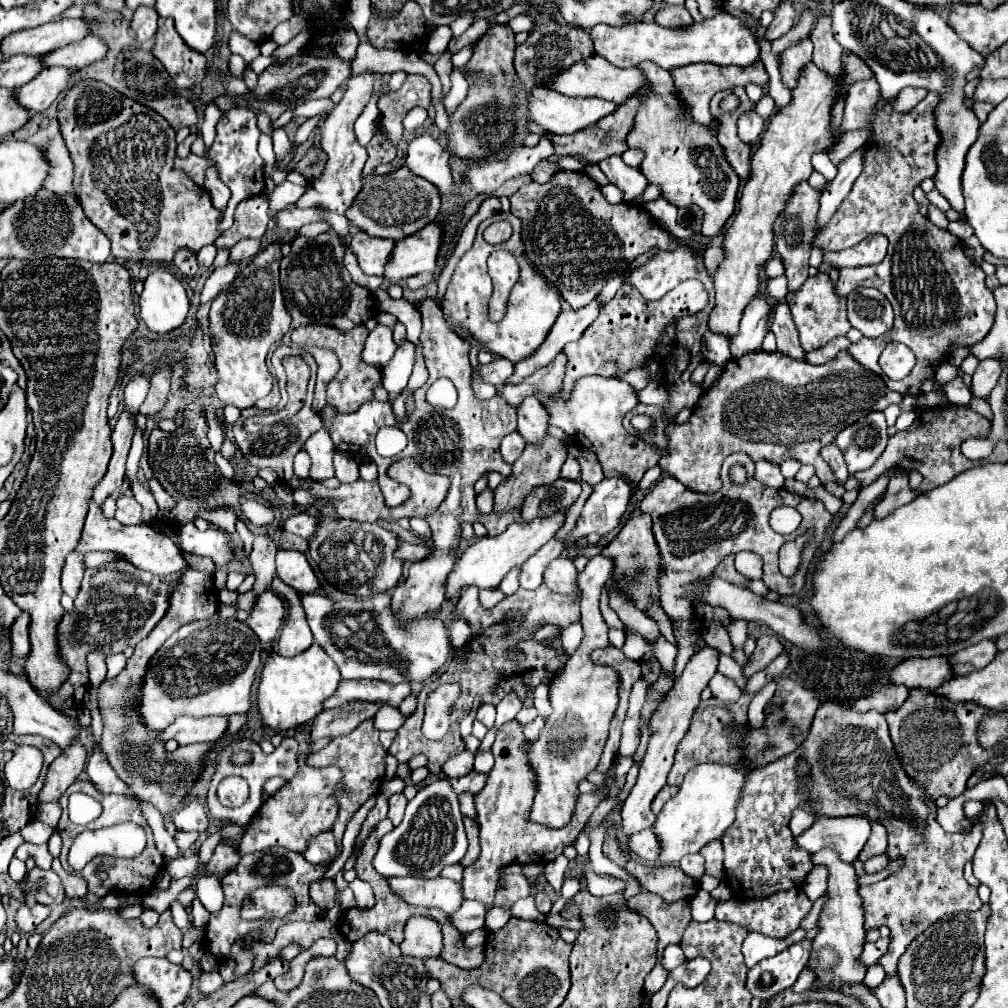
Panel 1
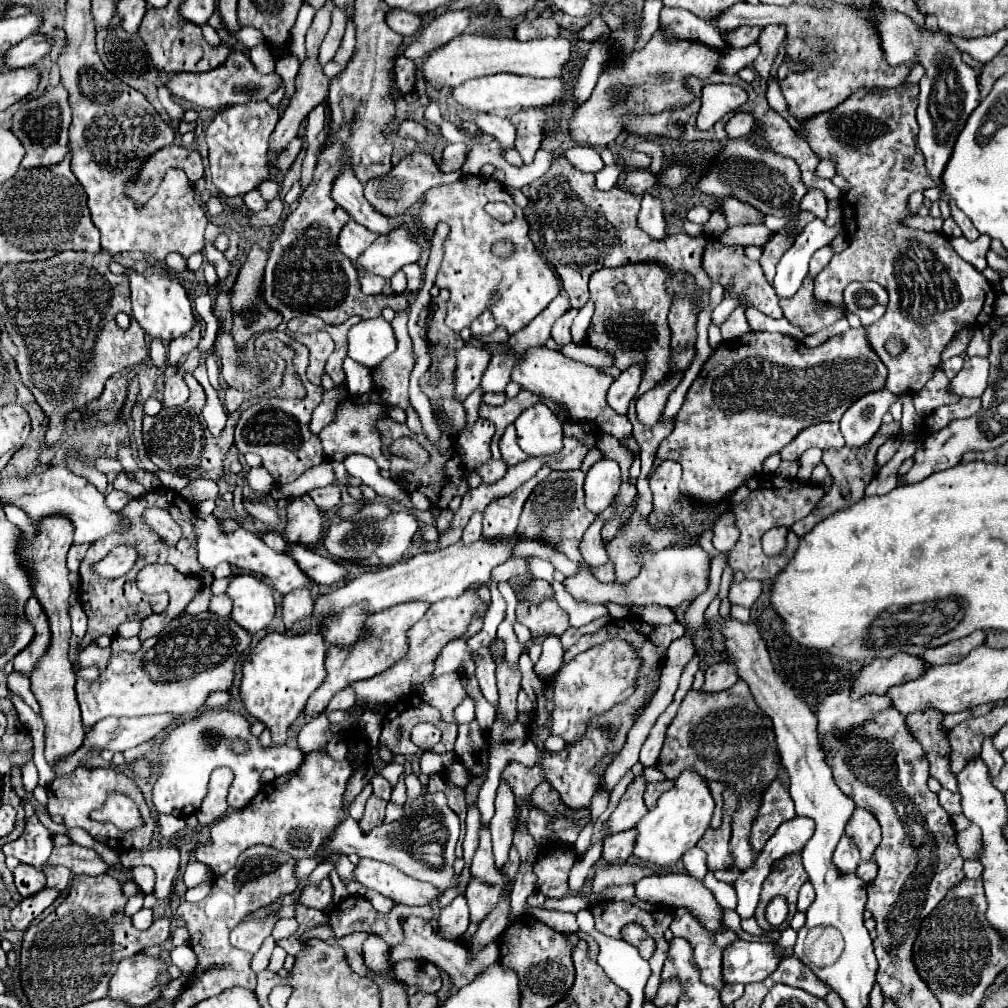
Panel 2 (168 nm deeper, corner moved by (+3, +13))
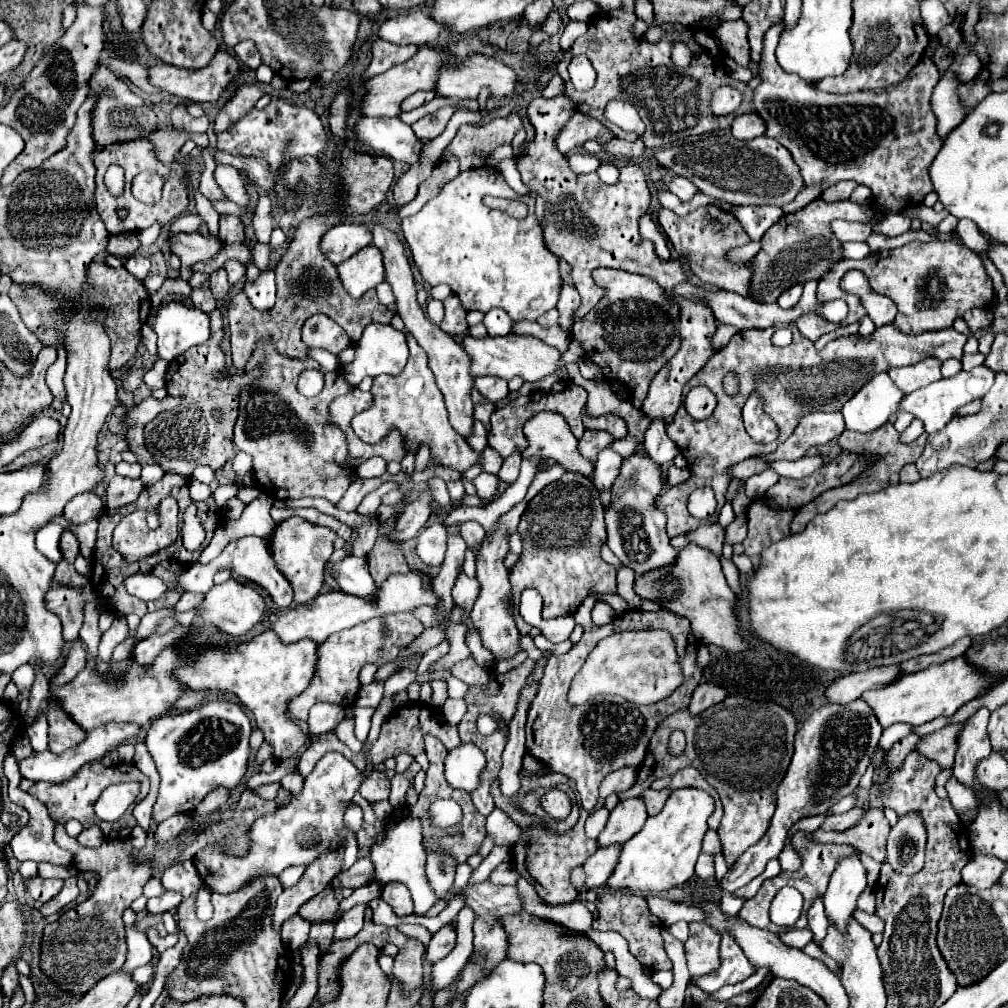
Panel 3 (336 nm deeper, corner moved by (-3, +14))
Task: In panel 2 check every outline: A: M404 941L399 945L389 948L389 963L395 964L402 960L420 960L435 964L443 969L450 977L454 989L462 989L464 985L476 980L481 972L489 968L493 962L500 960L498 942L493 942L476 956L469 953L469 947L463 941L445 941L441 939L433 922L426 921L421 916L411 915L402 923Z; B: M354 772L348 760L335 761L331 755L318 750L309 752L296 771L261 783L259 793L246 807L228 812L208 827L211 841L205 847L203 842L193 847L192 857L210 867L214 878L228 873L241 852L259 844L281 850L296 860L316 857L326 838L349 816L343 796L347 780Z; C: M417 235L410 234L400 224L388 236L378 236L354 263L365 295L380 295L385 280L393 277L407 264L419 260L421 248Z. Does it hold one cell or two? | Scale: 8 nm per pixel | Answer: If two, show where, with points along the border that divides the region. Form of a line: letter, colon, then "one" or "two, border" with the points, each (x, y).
A: one
B: one
C: two, border (359, 275), (371, 273), (386, 279)

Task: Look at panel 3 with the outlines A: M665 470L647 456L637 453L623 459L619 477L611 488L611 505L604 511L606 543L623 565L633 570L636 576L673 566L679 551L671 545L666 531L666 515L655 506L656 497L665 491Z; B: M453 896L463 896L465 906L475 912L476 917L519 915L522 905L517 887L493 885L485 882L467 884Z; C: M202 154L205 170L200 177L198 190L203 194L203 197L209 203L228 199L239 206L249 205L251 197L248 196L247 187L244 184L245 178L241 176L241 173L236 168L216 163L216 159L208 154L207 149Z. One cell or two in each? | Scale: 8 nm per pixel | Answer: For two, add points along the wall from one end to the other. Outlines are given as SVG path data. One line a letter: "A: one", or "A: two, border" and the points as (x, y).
A: one
B: one
C: two, border (217, 163), (213, 170), (213, 176), (227, 198)

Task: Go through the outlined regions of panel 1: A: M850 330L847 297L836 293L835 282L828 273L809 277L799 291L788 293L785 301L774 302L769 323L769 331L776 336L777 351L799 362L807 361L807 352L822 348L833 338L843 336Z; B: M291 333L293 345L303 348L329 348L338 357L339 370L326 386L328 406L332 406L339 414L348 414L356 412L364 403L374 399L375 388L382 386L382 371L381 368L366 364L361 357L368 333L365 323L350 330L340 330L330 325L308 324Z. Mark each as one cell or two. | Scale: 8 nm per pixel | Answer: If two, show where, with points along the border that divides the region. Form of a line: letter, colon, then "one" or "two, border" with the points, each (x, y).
A: two, border (786, 301), (792, 321), (798, 331), (799, 344), (806, 352)
B: one

